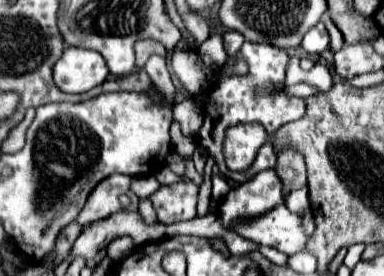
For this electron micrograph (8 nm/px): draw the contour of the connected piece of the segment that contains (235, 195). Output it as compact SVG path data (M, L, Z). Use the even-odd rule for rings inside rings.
M264 170L256 174L252 182L244 182L226 194L220 204L220 216L224 228L230 228L234 220L260 216L282 202L282 182L278 174L274 170Z

